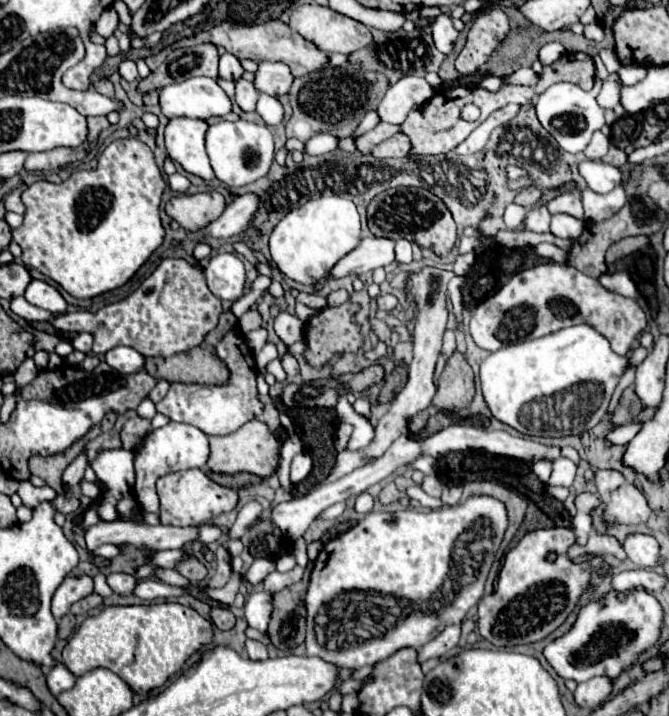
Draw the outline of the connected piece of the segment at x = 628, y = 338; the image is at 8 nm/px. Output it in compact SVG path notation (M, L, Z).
M549 262L513 274L497 294L481 302L471 316L471 336L479 348L495 352L503 346L541 338L575 324L593 326L611 342L617 354L625 356L635 338L645 330L647 320L635 300L605 290L595 278L585 276L569 264Z

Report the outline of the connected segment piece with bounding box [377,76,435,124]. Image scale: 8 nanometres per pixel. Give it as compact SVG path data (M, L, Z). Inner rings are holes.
M407 76L407 78L399 78L395 84L391 84L391 88L387 90L383 102L379 104L377 112L381 116L383 122L391 122L391 124L401 124L409 110L417 104L423 104L425 100L429 100L433 96L433 88L431 84L421 78L421 76Z

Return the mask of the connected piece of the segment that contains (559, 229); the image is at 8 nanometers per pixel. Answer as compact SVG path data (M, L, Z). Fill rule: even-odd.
M555 214L553 216L551 234L555 234L557 238L573 240L573 238L579 238L581 232L583 232L583 222L581 220L577 220L573 216L567 216L567 214Z

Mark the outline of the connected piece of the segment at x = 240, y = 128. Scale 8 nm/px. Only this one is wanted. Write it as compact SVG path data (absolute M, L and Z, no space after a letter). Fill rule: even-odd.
M245 120L215 122L209 126L205 144L207 144L207 154L211 160L211 168L215 170L215 176L231 188L247 186L263 178L269 172L269 166L273 162L273 136L269 128L263 124L253 124Z

